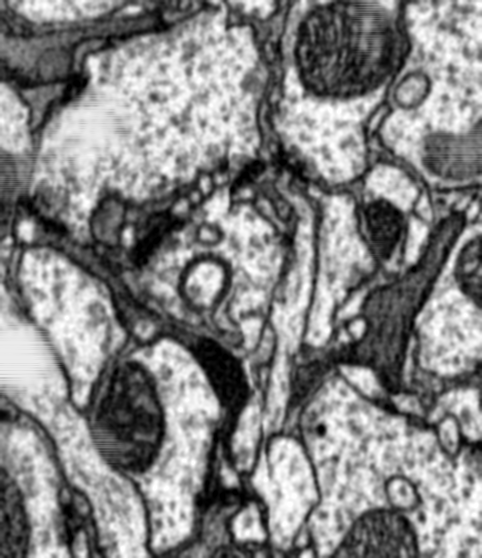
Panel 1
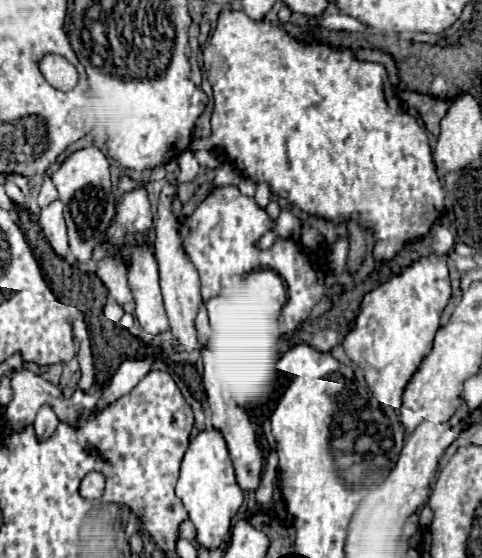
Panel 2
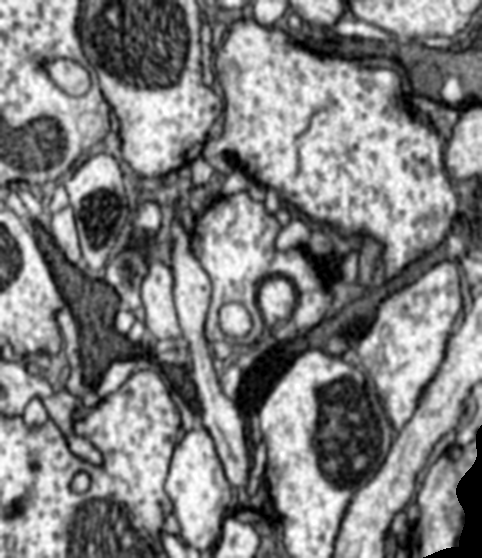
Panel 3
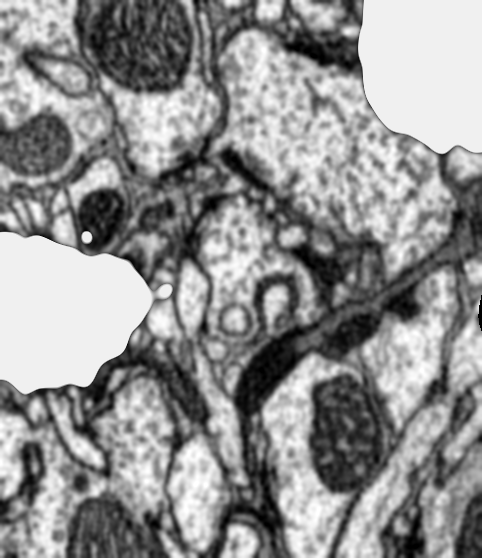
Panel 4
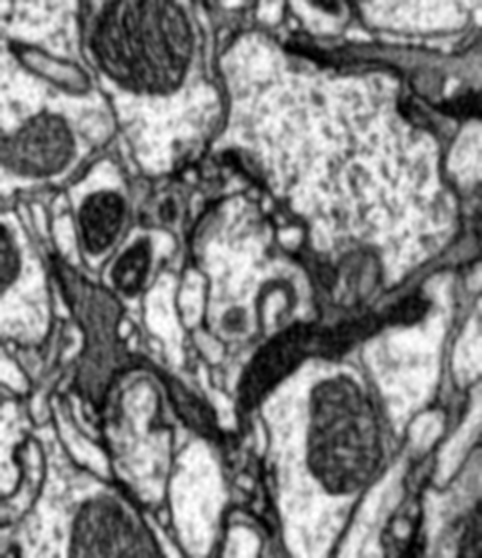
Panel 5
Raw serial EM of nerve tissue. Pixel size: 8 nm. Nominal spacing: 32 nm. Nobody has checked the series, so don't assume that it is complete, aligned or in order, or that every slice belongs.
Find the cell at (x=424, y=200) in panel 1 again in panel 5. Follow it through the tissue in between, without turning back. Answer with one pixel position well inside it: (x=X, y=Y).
(x=60, y=205)

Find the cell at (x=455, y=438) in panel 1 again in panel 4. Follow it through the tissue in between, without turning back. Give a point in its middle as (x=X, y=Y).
(x=37, y=411)

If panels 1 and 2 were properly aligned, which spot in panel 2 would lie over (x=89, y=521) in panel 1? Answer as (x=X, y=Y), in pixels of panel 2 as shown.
(x=403, y=538)

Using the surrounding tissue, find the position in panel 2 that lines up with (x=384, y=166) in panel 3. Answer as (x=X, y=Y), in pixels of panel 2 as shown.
(x=372, y=162)

